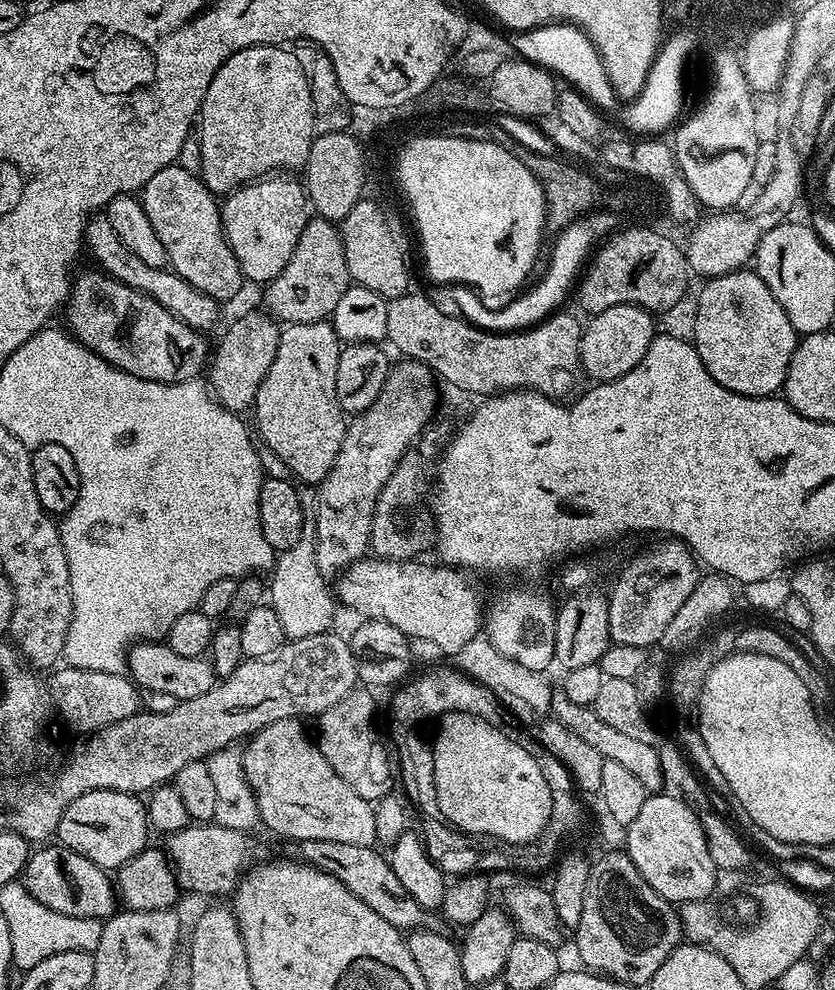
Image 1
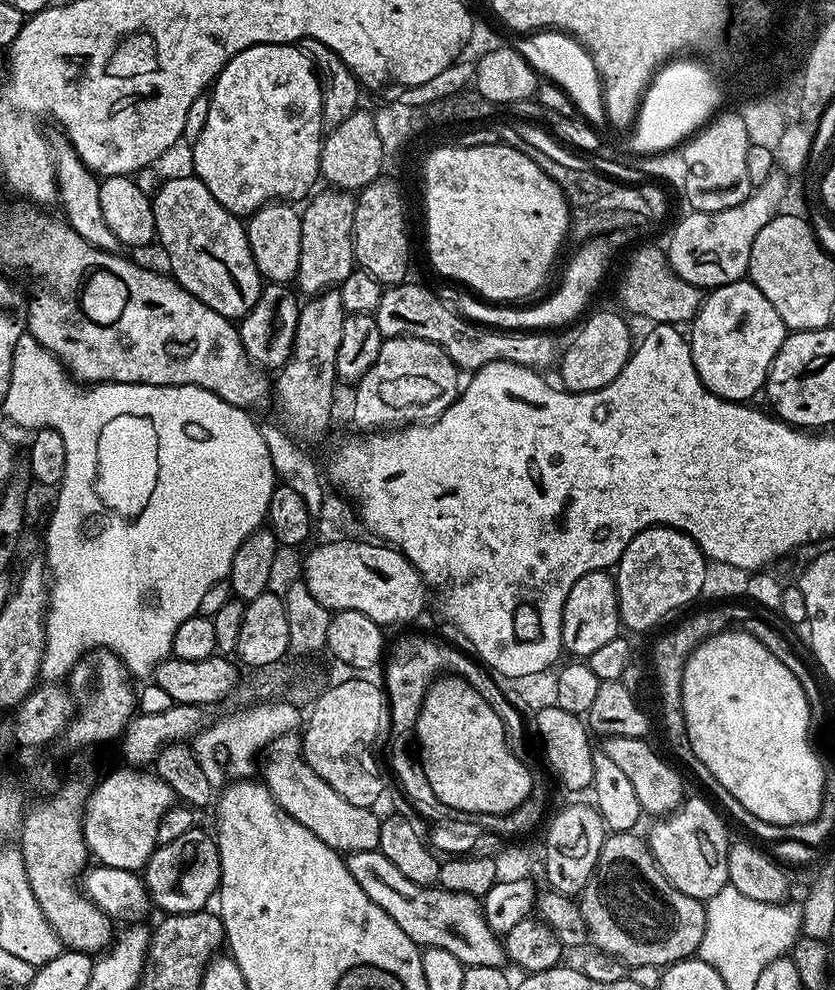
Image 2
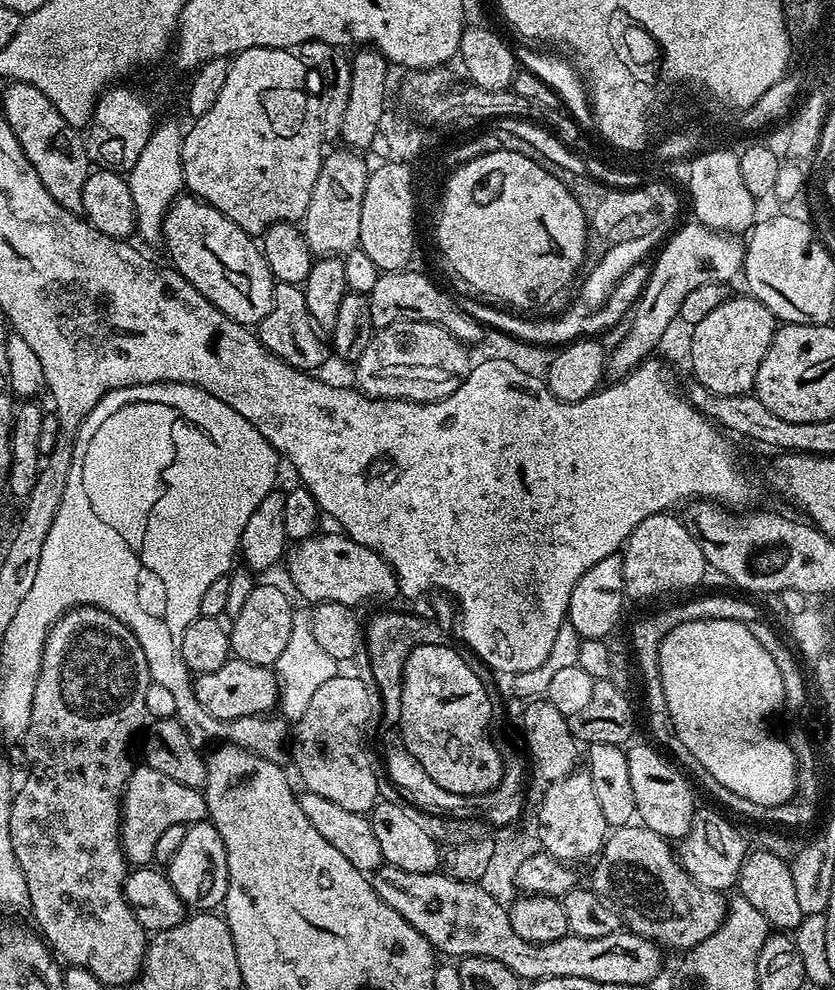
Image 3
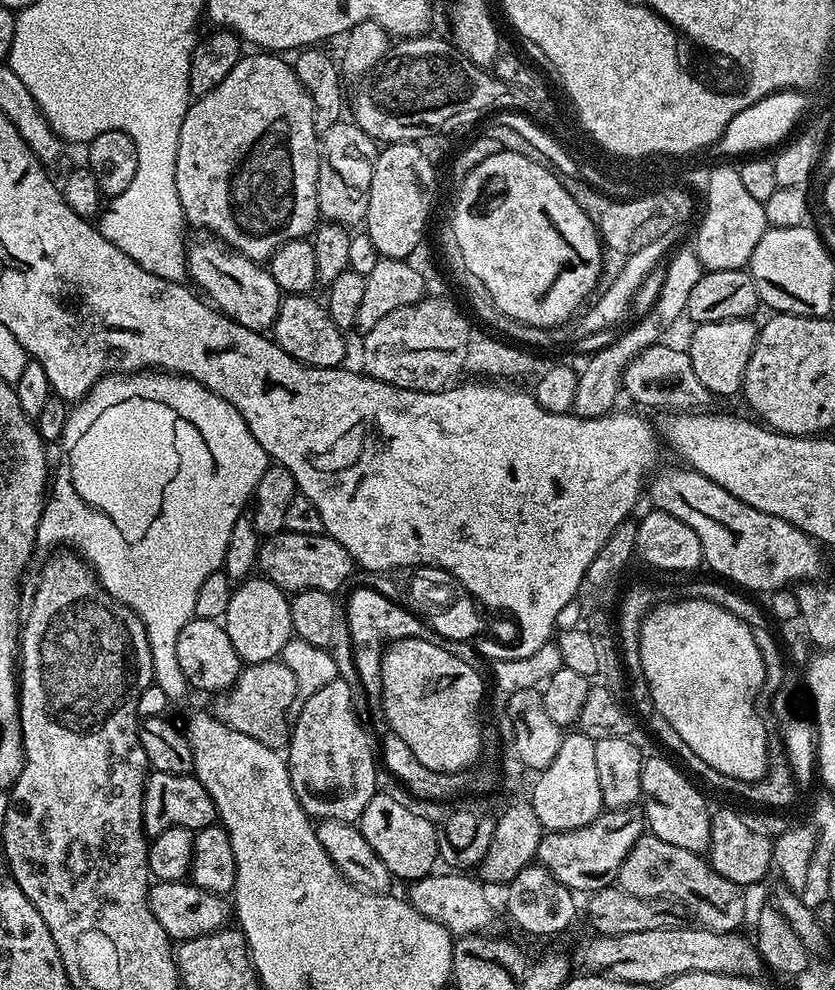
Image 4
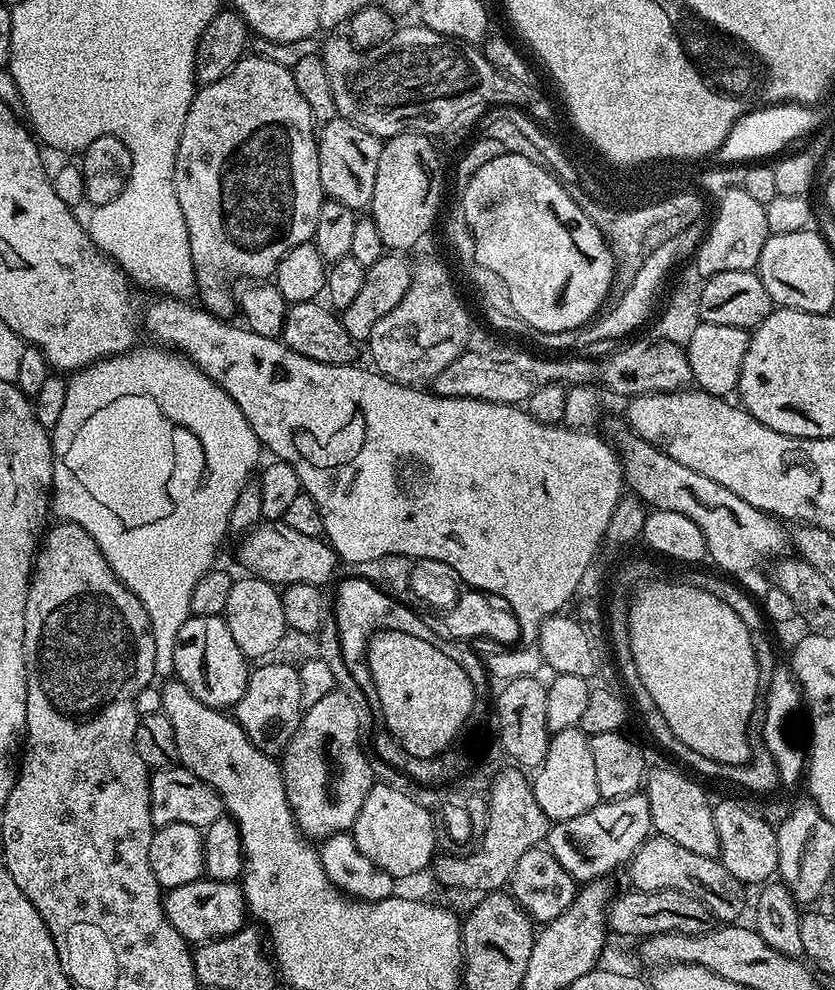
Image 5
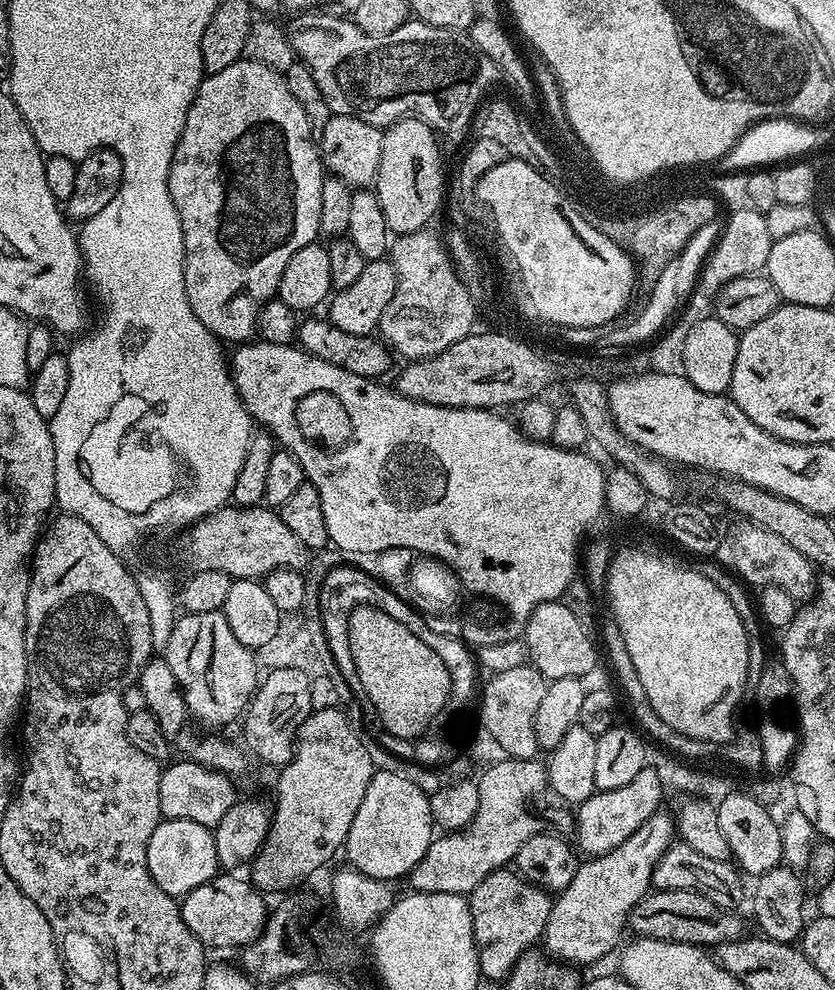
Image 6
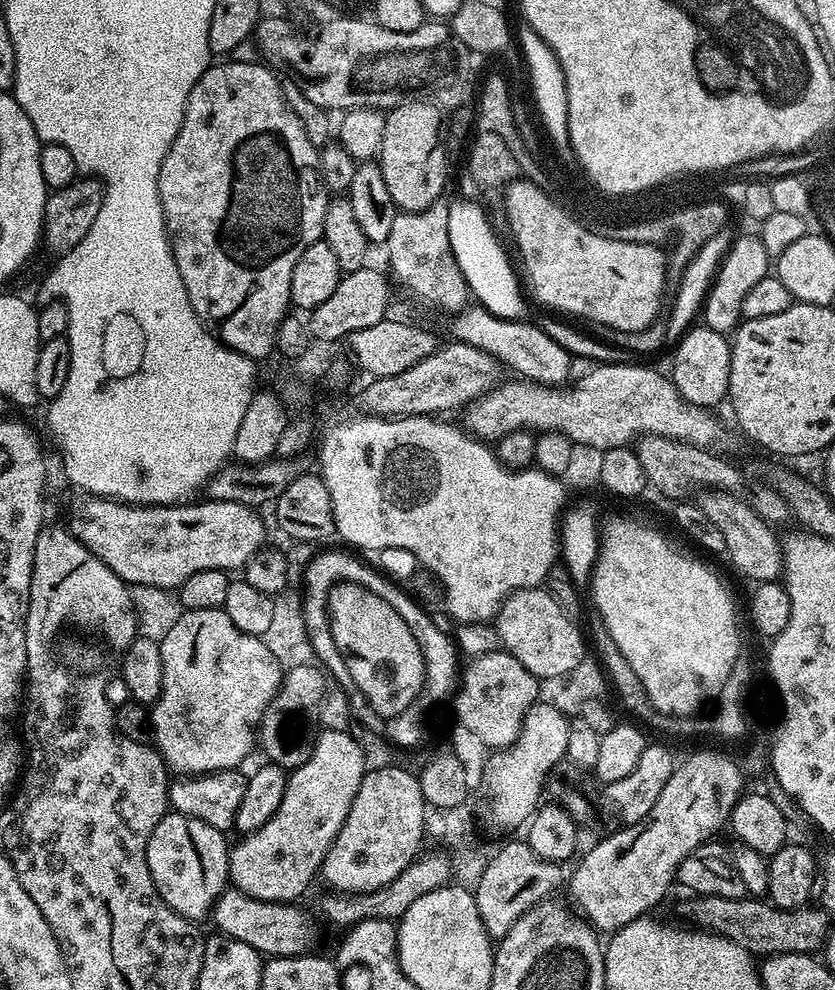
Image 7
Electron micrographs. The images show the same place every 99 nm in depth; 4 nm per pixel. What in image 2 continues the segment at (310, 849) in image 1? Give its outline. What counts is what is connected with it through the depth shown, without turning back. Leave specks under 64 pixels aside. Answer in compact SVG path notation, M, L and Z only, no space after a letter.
M362 850L350 852L346 856L350 874L354 874L354 882L362 886L362 891L374 902L374 906L382 906L402 931L421 949L437 948L450 950L454 958L458 958L469 968L474 966L494 966L504 968L506 955L501 937L484 917L484 905L477 897L470 894L458 894L439 886L429 886L410 882L390 858L386 858L378 850Z

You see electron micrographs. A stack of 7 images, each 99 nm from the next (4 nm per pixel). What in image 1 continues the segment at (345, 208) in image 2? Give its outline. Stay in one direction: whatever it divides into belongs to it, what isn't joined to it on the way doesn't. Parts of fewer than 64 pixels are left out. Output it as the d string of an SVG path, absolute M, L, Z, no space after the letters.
M312 218L302 230L302 238L298 238L290 262L286 262L286 270L263 289L263 307L285 325L328 320L349 285L339 227L333 221Z

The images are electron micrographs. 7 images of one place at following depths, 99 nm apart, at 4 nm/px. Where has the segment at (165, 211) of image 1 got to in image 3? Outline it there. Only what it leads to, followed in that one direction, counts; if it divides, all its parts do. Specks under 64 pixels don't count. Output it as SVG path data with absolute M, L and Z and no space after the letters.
M191 194L177 196L164 216L162 244L168 247L168 256L172 259L169 260L171 267L182 273L186 282L190 282L194 290L202 294L202 298L209 300L214 307L222 310L222 314L226 314L234 322L245 326L259 326L262 318L270 314L274 277L261 245L234 222L230 222L230 218L226 218L226 214L222 214L214 206L197 200Z

